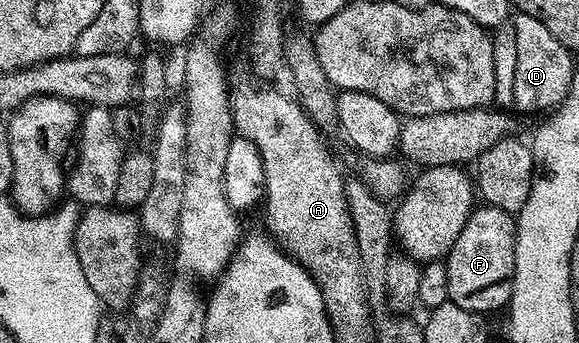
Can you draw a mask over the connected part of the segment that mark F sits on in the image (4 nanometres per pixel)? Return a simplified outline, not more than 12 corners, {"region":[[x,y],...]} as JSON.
{"region":[[477,206],[448,252],[448,299],[512,302],[513,213]]}

